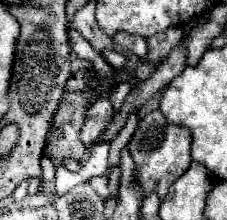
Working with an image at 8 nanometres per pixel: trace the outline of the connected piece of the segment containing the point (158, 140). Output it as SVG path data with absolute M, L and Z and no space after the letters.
M150 111L134 131L130 139L130 151L136 161L136 177L140 183L140 189L144 195L150 195L152 189L158 189L160 199L166 197L168 187L190 167L190 145L192 145L192 133L188 129L182 129L180 125L168 123L164 113Z

